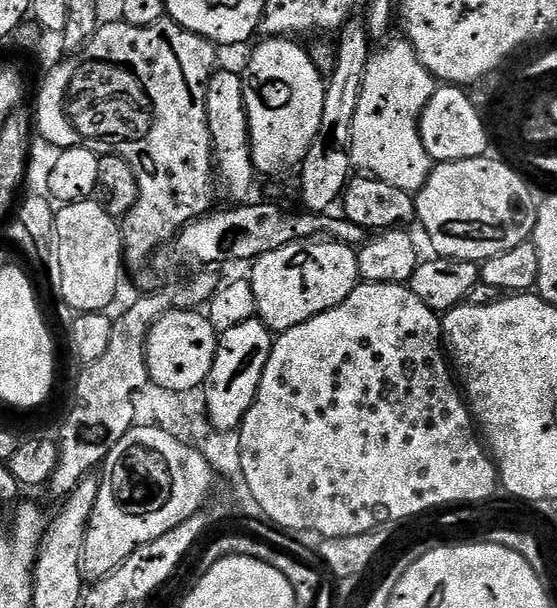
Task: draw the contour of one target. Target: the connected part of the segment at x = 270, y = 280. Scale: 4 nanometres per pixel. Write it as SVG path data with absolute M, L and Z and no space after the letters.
M301 240L274 252L266 252L251 263L256 312L273 332L283 332L342 304L361 281L357 251L335 240Z

